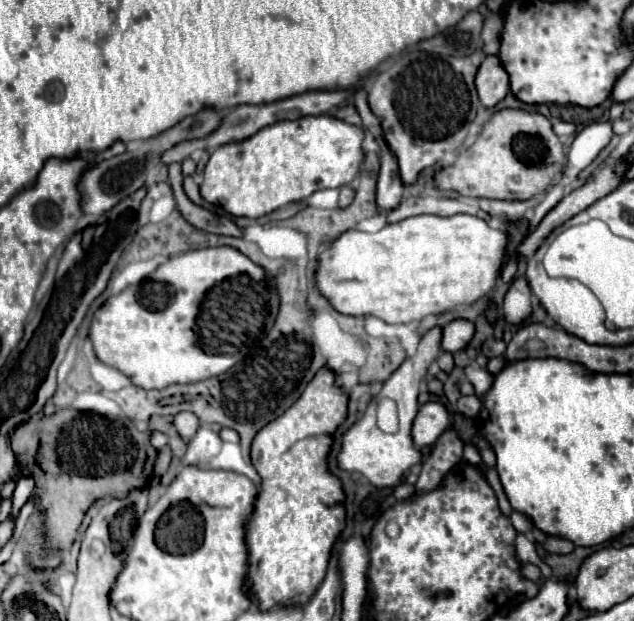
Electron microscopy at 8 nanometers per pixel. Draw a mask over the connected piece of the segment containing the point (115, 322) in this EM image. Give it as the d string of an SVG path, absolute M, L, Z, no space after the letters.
M207 247L171 257L159 265L149 279L111 295L97 309L97 317L89 327L95 357L101 363L121 371L133 385L143 389L163 389L175 383L197 383L225 373L243 357L241 353L233 353L233 357L229 357L229 353L217 353L217 349L201 337L197 317L201 317L205 297L209 297L221 281L233 281L233 277L265 281L267 275L259 265L233 247Z

